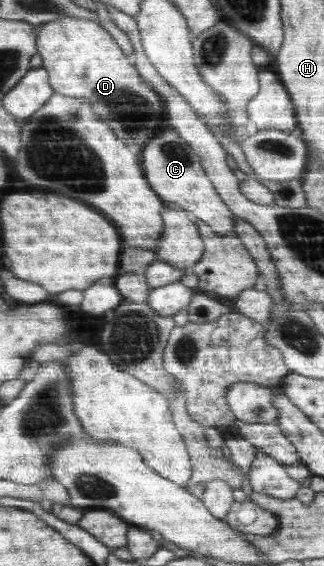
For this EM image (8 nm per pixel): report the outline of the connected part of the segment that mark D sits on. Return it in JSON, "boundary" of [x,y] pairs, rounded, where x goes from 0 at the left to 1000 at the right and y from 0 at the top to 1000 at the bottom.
{"boundary":[[[191,28],[170,39],[151,39],[123,48],[120,67],[120,110],[154,127],[157,150],[182,166],[201,166],[213,173],[250,173],[287,184],[293,194],[352,226],[352,231],[398,258],[417,258],[426,270],[441,270],[463,247],[485,244],[488,237],[515,228],[525,201],[515,196],[509,175],[472,157],[472,152],[448,141],[429,127],[417,104],[392,99],[380,85],[361,78],[349,58],[318,49],[296,37],[250,35],[222,28]]]}

